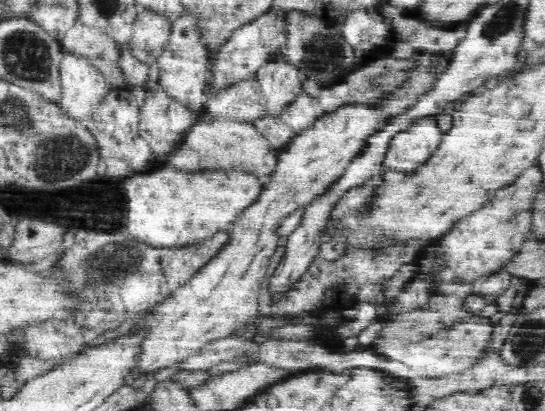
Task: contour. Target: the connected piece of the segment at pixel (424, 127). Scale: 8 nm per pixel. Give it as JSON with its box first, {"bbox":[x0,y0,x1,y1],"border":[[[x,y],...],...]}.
{"bbox":[384,116,444,172],"border":[[[424,116],[410,120],[406,131],[396,132],[388,140],[384,168],[398,168],[404,172],[418,168],[418,164],[428,160],[430,154],[438,148],[442,134],[444,129],[437,117]]]}

